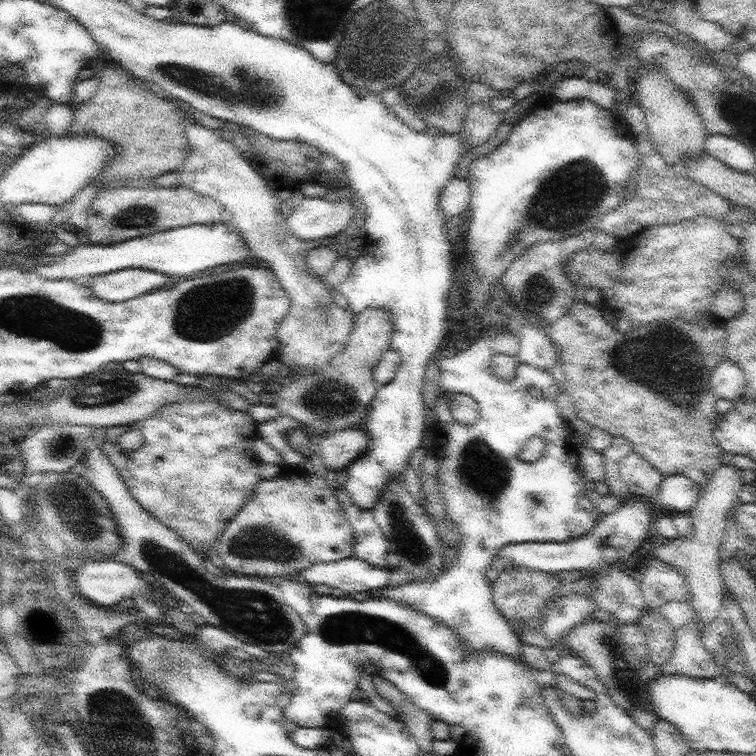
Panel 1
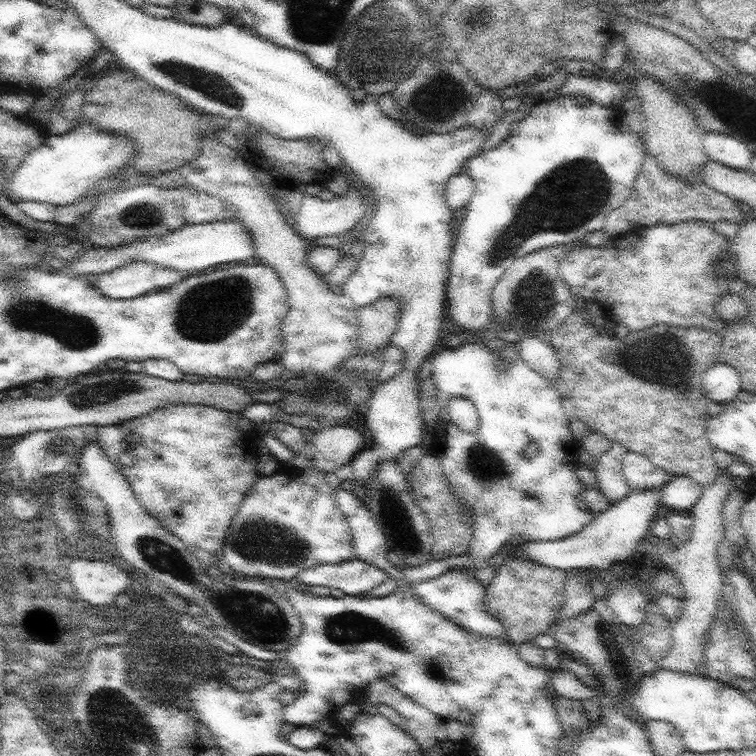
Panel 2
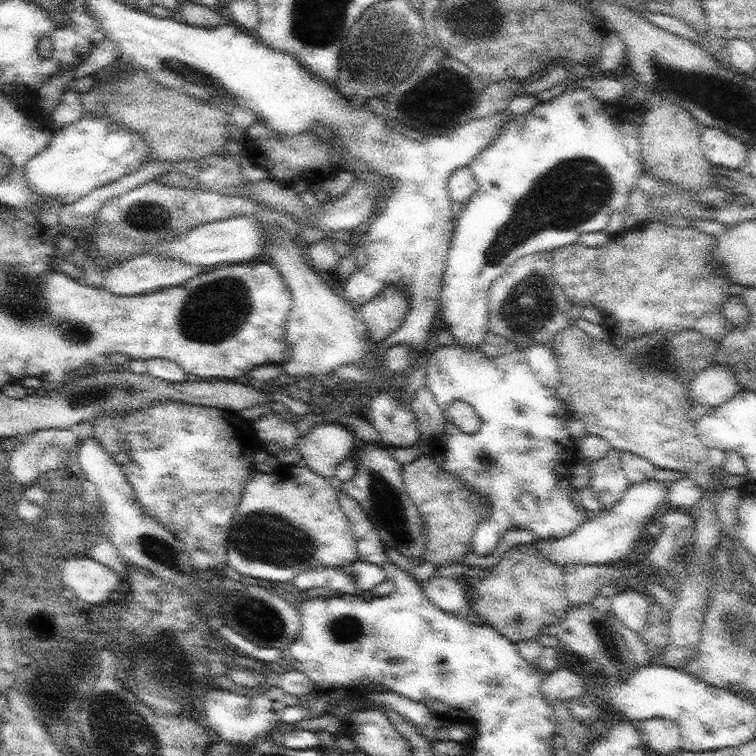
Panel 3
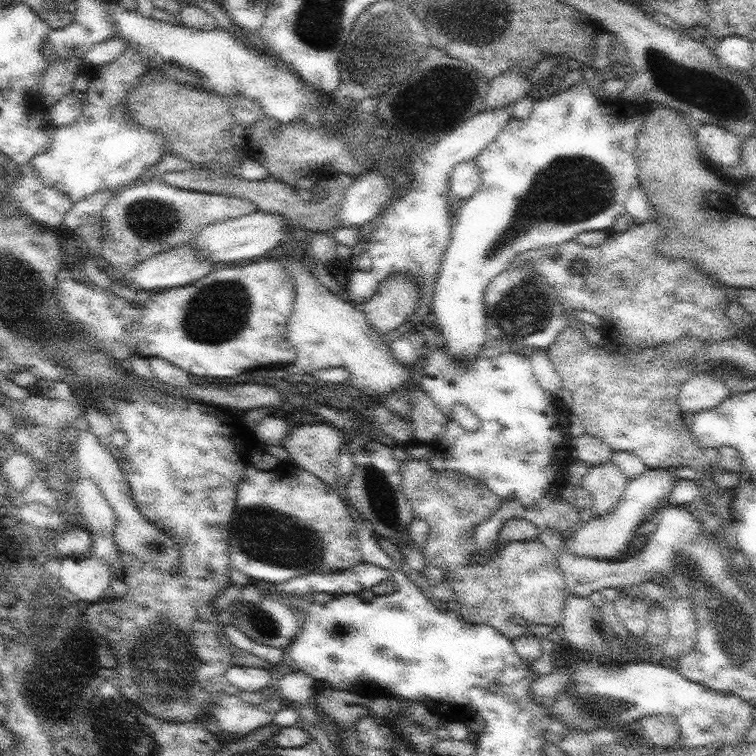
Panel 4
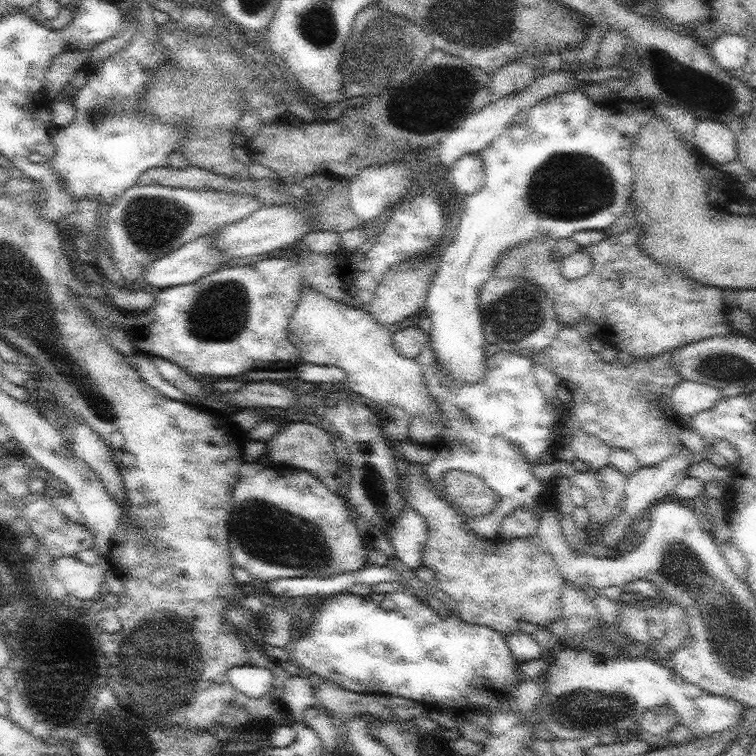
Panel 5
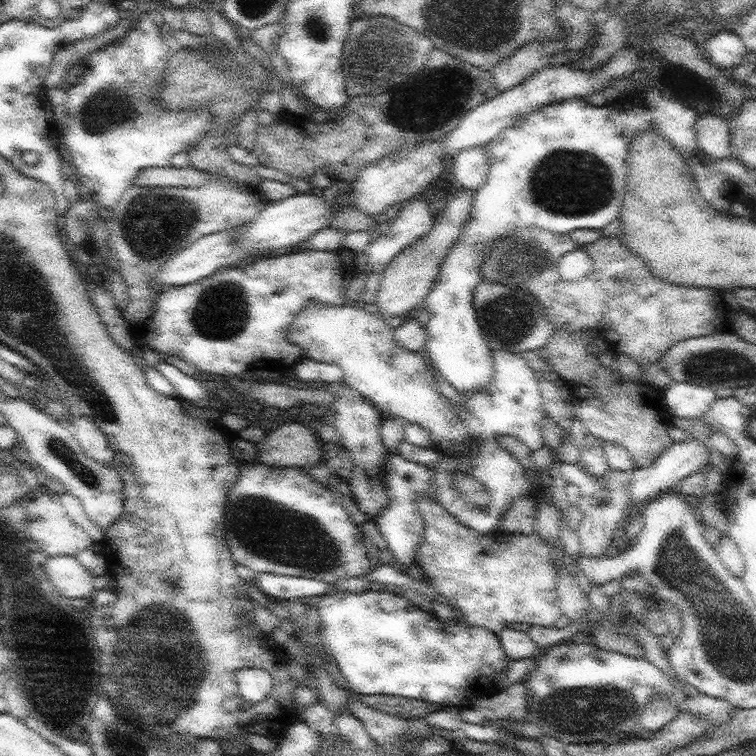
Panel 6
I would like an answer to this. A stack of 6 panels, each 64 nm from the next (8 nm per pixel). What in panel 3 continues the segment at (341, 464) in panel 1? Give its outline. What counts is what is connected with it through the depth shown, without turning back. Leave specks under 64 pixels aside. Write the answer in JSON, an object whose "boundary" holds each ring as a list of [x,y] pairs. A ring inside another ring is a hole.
{"boundary":[[[326,422],[300,435],[296,450],[312,471],[324,478],[334,478],[338,464],[348,457],[353,458],[356,446],[361,443],[348,427]]]}

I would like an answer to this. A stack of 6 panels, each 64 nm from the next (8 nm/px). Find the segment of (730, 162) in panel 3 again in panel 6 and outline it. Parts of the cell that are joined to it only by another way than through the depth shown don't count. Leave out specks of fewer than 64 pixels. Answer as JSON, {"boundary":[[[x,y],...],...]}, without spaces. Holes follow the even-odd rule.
{"boundary":[[[712,112],[700,114],[695,122],[696,142],[714,160],[722,160],[730,156],[731,136],[730,122]]]}

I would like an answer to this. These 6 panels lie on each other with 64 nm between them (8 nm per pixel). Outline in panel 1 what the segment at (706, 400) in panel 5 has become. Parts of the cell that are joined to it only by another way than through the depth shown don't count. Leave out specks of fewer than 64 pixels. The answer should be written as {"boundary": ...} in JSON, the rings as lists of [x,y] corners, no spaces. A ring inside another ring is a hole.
{"boundary":[[[724,359],[710,376],[711,390],[717,400],[733,400],[743,396],[746,387],[744,369],[738,363]]]}

